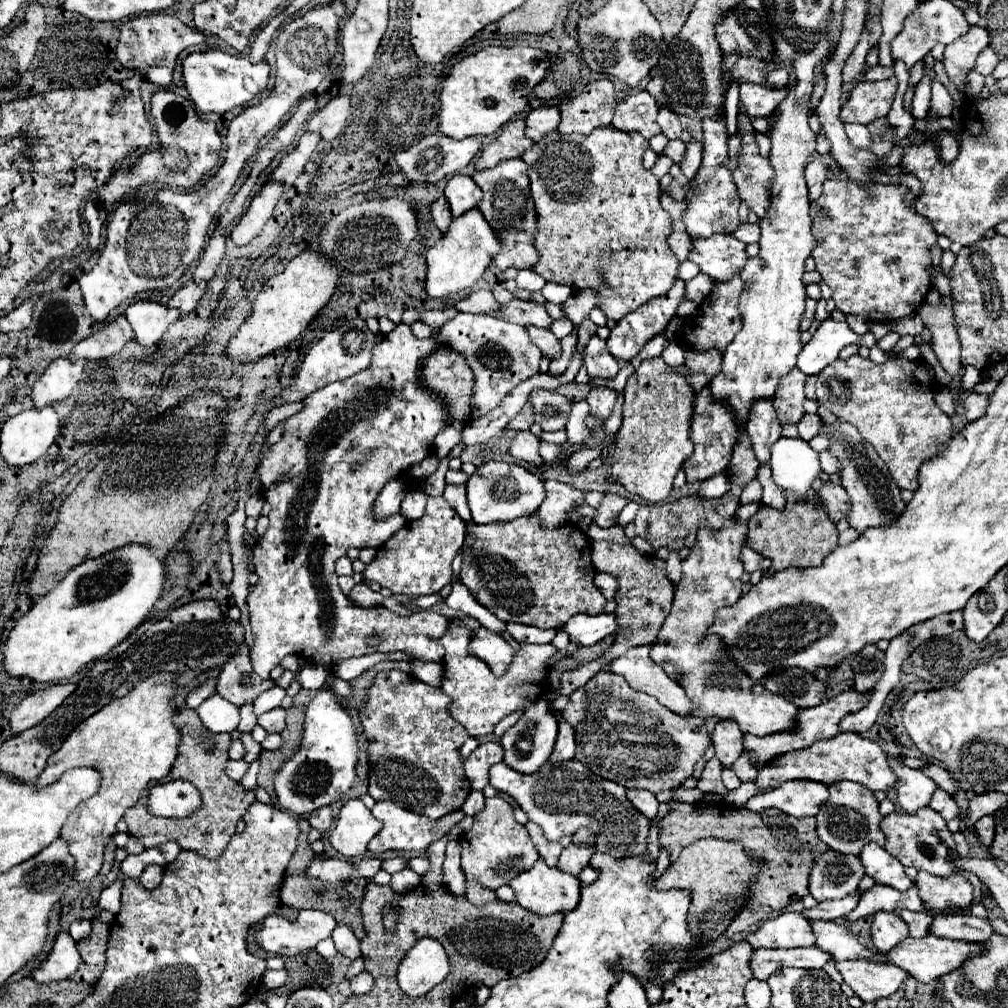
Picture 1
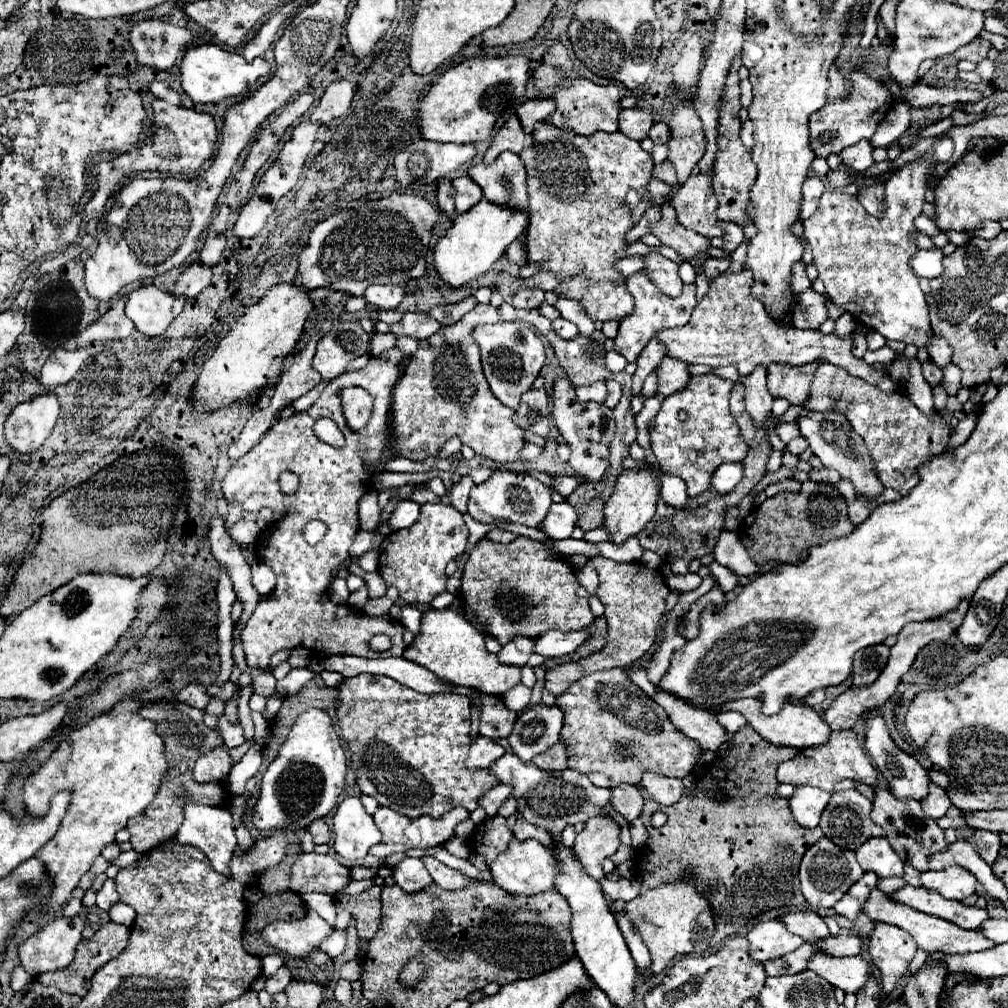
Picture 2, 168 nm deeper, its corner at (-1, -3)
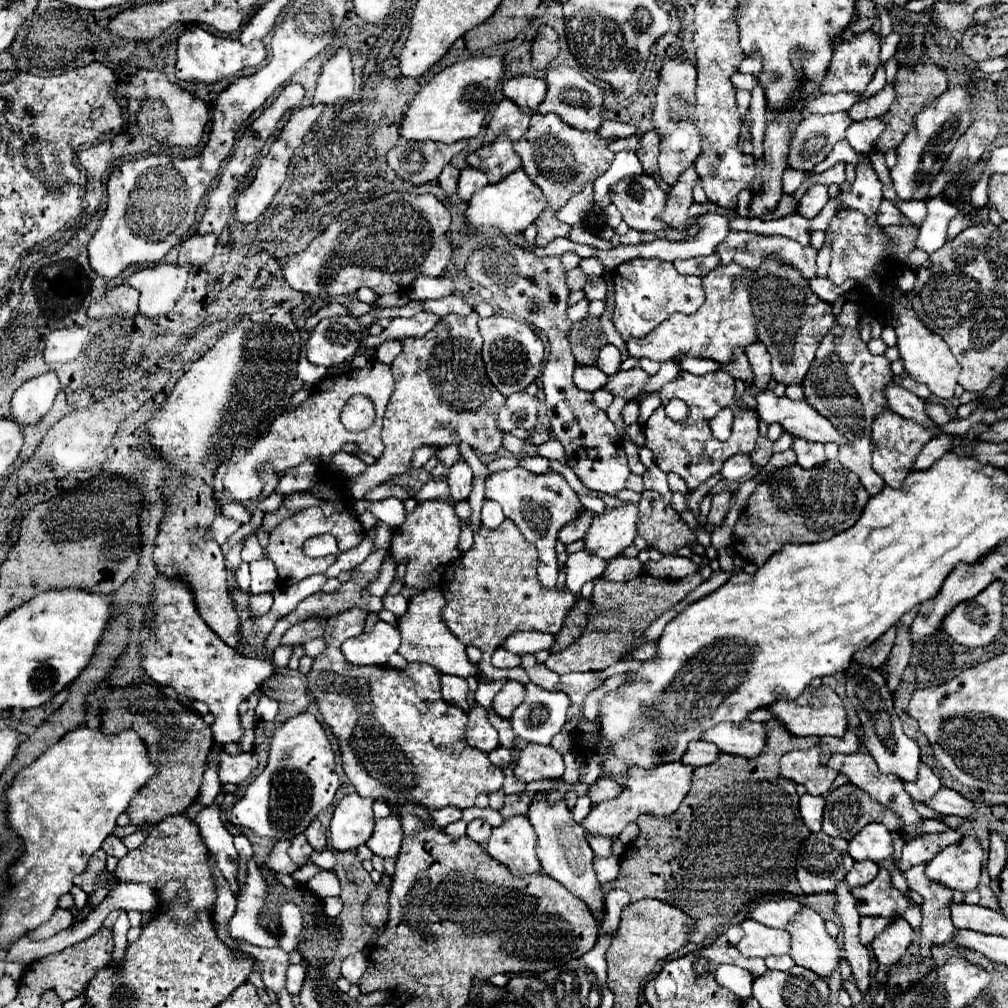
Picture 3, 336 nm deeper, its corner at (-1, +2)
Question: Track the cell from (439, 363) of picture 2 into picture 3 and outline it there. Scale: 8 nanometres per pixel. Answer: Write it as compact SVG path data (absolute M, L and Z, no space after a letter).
M479 314L445 316L431 332L421 338L401 338L403 352L393 360L395 378L393 396L383 416L383 456L367 472L349 480L349 494L361 500L369 490L389 480L389 476L411 470L413 452L419 446L435 444L469 444L477 454L497 454L503 436L497 428L497 412L505 404L503 394L491 384L481 360Z

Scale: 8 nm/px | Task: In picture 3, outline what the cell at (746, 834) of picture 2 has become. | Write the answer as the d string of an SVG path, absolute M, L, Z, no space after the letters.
M775 720L763 722L767 730L765 748L755 758L743 758L735 754L719 754L717 762L699 766L693 772L693 784L683 798L677 812L669 816L641 814L637 818L639 836L631 842L621 856L621 872L611 884L603 884L607 894L611 888L623 888L631 894L631 902L641 898L657 898L695 918L695 930L689 940L699 946L709 946L717 930L733 924L743 914L743 908L751 908L759 898L769 896L803 896L803 890L795 878L795 862L803 840L811 830L799 816L799 796L795 782L779 774L779 760L789 750L811 748L819 738L797 738L783 732Z

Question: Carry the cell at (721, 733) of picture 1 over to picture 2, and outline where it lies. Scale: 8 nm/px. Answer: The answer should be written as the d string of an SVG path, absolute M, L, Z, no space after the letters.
M725 711L725 713L717 713L717 721L727 729L727 733L733 737L735 731L739 727L743 727L747 721L745 717L741 717L741 713L735 713L735 711Z

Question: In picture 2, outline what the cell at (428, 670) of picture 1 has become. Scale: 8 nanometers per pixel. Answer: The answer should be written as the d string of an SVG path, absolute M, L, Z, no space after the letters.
M445 607L441 611L429 609L427 613L423 613L419 635L409 647L405 647L403 657L431 669L443 681L473 687L481 693L503 695L513 685L521 683L521 669L503 665L499 663L497 655L487 653L483 633L471 627L471 623L467 623L467 619L463 619L463 615L455 607Z

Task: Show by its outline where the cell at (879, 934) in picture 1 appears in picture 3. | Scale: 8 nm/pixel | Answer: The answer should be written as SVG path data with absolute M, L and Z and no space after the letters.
M905 918L893 920L879 936L875 936L875 940L871 942L871 948L879 964L879 970L875 976L879 984L885 984L889 968L907 954L911 936L913 936L913 930Z

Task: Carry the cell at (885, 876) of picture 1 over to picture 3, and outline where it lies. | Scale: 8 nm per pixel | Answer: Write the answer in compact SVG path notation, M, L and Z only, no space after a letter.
M867 824L859 834L849 840L849 854L855 862L873 860L883 862L893 856L893 842L891 832L883 828L883 824Z

